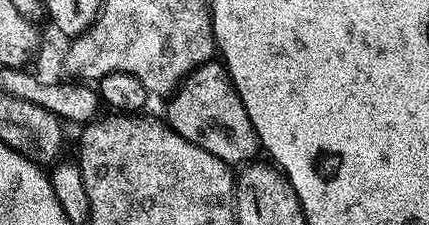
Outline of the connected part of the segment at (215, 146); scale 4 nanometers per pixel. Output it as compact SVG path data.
M211 60L194 69L182 81L182 85L169 95L167 102L170 103L167 104L164 115L166 125L184 136L184 140L204 148L204 152L212 152L212 156L228 164L249 163L257 155L254 153L259 153L256 128L252 128L252 120L248 120L244 100L240 100L230 73L221 61Z

